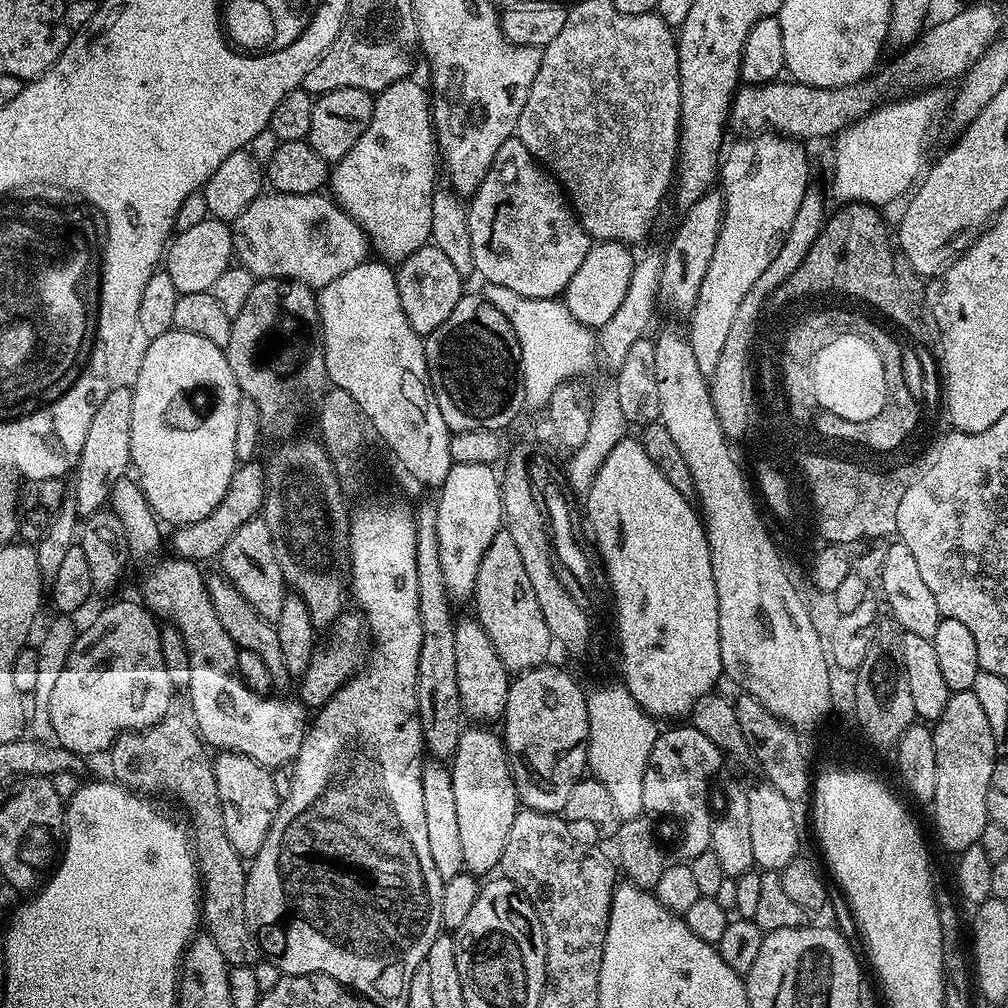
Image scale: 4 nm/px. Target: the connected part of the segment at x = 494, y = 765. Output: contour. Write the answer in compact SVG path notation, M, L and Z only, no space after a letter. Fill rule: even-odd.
M468 727L461 731L458 750L450 761L450 771L464 867L473 876L484 878L499 869L502 850L506 850L506 834L510 834L510 826L514 826L518 801L503 739L488 729L491 727Z

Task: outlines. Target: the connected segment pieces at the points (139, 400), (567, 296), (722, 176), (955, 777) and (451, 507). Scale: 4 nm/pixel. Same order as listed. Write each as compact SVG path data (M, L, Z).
M175 330L162 334L150 342L149 349L142 361L141 370L138 371L136 385L132 388L134 414L130 418L131 467L134 469L135 479L144 492L146 502L165 525L179 526L190 522L198 522L202 518L206 518L206 514L210 514L210 510L214 510L214 506L218 506L218 502L222 502L222 498L230 486L230 478L235 474L238 467L238 461L234 454L234 429L236 429L238 423L238 402L241 395L238 382L230 370L230 362L225 349L214 346L214 342L206 342L206 338L198 338L198 334L186 334Z
M601 240L591 245L586 258L562 293L564 304L579 324L598 330L606 326L610 318L614 318L614 313L618 311L618 305L630 286L630 274L636 265L632 252L631 247L620 244L617 240Z
M769 131L737 140L740 141L732 149L727 149L718 168L719 183L724 183L722 230L718 234L718 246L714 246L714 258L710 258L710 270L702 278L698 302L690 313L692 325L686 328L698 370L706 377L711 377L717 369L742 298L778 254L803 196L810 189L808 156L803 143Z
M972 691L949 695L946 710L934 722L932 737L934 758L938 762L938 783L930 805L932 820L941 846L949 848L952 854L959 854L980 843L982 830L989 823L986 794L992 788L998 740L991 733L989 719Z
M453 464L446 482L438 489L438 558L442 558L442 578L453 601L467 601L471 597L478 566L482 566L482 554L486 554L494 534L502 531L504 507L500 482L501 477L491 464Z

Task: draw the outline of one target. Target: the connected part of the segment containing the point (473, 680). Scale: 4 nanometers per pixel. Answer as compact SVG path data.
M475 618L456 620L454 630L454 659L458 670L458 694L460 710L472 722L499 721L504 714L506 694L510 683L510 673L502 658L498 658L498 650L494 650L494 642L490 642L490 634Z

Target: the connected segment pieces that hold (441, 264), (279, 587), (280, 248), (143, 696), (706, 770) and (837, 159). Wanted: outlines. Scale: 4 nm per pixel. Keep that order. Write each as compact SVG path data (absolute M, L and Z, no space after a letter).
M425 246L414 250L404 260L399 261L395 269L398 298L402 298L402 310L406 310L406 322L421 338L429 336L446 318L450 318L454 306L458 306L460 297L465 295L465 281L454 270L454 265L434 246Z
M262 518L246 522L246 526L240 527L234 538L230 538L230 542L226 542L226 546L220 551L219 564L222 575L236 587L242 598L246 598L246 602L250 602L250 606L254 606L256 613L263 620L275 622L278 613L282 611L286 585L278 566L278 558L274 554L270 526L266 526Z
M266 192L261 194L254 202L250 202L250 206L246 206L246 210L242 210L242 214L238 214L236 220L231 221L232 230L232 250L235 259L239 261L243 268L250 270L253 276L261 279L268 279L270 277L278 277L280 279L302 281L314 290L319 290L329 285L335 278L341 277L347 271L352 270L360 265L363 265L367 260L366 256L370 254L371 245L368 243L368 236L344 209L332 199L329 195L319 192L314 195L296 195L296 194L282 194L281 192Z
M120 600L117 604L102 609L97 614L96 621L85 632L83 629L77 635L70 650L70 658L66 658L66 666L62 666L62 674L58 674L54 690L50 690L46 719L52 723L52 734L59 747L87 758L95 752L107 753L123 732L140 732L163 720L169 715L168 695L173 695L173 692L166 666L162 662L157 617L143 603Z
M685 726L685 728L668 728L659 733L654 742L654 746L650 750L650 758L648 759L648 765L646 766L646 774L642 774L642 806L644 807L644 812L648 814L653 814L652 812L657 812L660 816L673 816L678 823L684 827L684 845L681 846L680 852L685 861L691 862L694 858L698 858L698 854L709 851L712 846L712 822L714 819L714 812L708 809L708 787L712 784L712 775L716 771L722 768L722 750L714 742L710 742L710 738L706 738L706 734L702 734L702 730L693 728L691 726Z
M920 90L907 98L885 102L873 108L867 116L847 125L835 137L832 192L840 202L883 206L891 199L903 197L917 183L925 167L924 155L928 152L936 119L946 112L946 104L940 101L936 92L939 91Z

